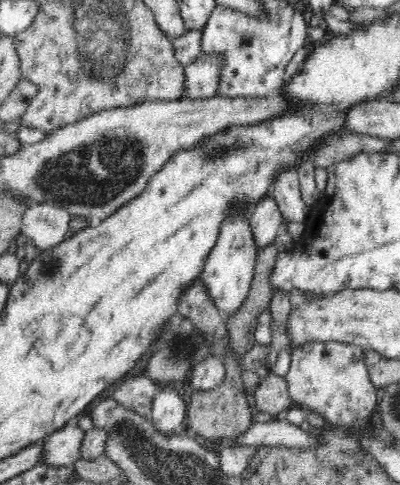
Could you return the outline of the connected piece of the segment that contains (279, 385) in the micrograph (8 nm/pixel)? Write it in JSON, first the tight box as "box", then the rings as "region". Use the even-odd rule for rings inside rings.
{"box":[255,374,294,417],"region":[[[270,374],[264,378],[255,390],[255,404],[264,413],[282,417],[294,402],[291,399],[287,381],[282,376]]]}

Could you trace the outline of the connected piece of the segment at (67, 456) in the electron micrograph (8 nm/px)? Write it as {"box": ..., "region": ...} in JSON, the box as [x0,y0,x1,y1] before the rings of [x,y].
{"box":[38,422,87,465],"region":[[[70,422],[46,439],[48,451],[44,459],[38,463],[48,462],[50,465],[72,465],[80,459],[82,444],[87,431],[80,429],[74,422]]]}

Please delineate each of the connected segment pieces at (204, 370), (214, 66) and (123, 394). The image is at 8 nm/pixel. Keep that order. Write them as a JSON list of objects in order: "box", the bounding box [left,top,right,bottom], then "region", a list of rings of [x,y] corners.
[{"box":[190,353,225,391],"region":[[[215,353],[198,362],[191,372],[190,391],[207,391],[224,383],[225,367],[221,356]]]},{"box":[184,54,219,99],"region":[[[200,54],[199,57],[184,67],[185,74],[185,98],[187,99],[206,99],[216,94],[219,81],[219,63],[215,57],[208,57]]]},{"box":[110,372,159,416],"region":[[[141,372],[132,374],[124,382],[118,382],[116,390],[110,397],[127,408],[132,408],[142,416],[150,416],[153,398],[159,391],[159,386],[150,377]]]}]

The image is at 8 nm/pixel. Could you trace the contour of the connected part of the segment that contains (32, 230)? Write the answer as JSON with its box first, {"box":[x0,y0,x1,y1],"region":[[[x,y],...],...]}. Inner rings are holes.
{"box":[21,203,70,248],"region":[[[54,203],[29,204],[21,222],[21,234],[32,240],[36,248],[52,248],[68,232],[70,214]]]}

